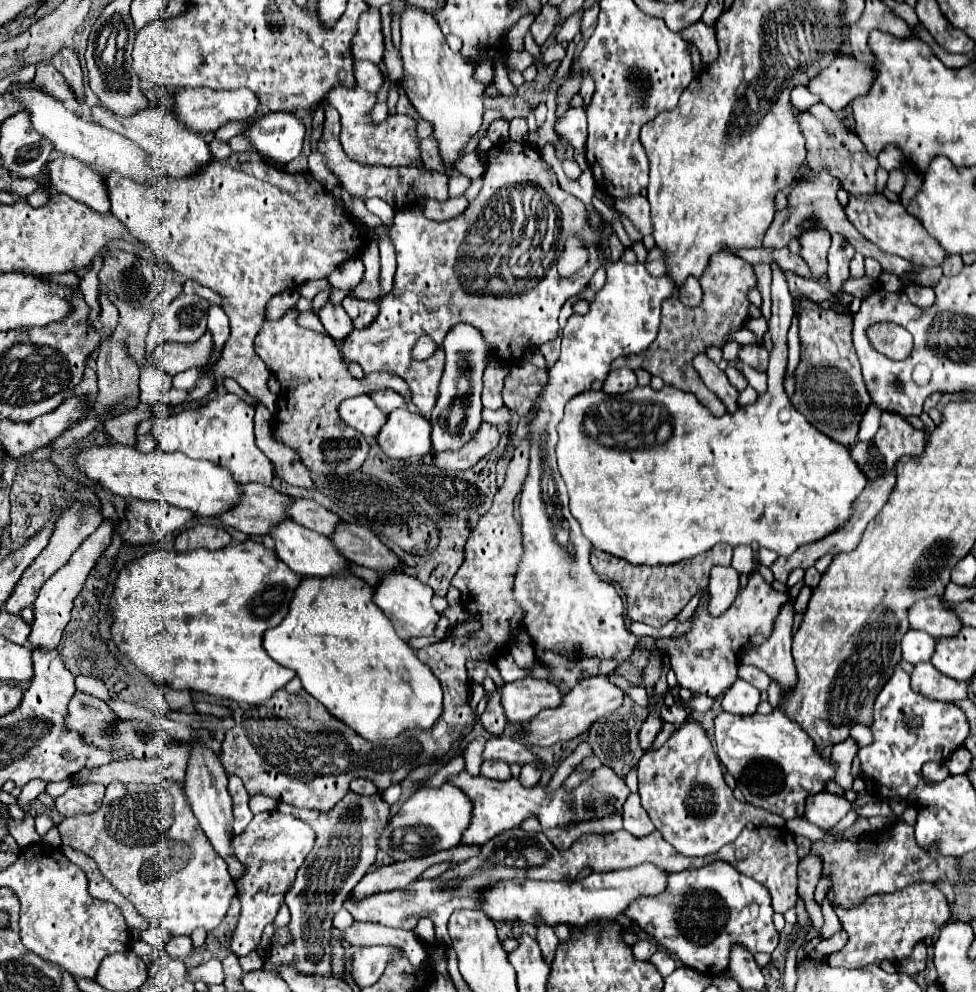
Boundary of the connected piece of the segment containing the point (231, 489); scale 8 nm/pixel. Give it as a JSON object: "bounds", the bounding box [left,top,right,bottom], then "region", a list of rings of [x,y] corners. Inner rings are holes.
{"bounds":[76,445,242,517],"region":[[[106,445],[90,447],[76,455],[76,467],[114,495],[126,499],[152,501],[162,499],[174,507],[194,511],[202,517],[216,517],[230,511],[242,497],[242,485],[232,479],[232,473],[210,461],[194,461],[182,453],[140,453],[134,447]]]}

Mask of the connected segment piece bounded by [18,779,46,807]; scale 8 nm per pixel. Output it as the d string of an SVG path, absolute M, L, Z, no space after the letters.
M38 779L36 781L30 781L28 785L22 787L22 793L18 795L18 805L20 807L30 805L38 797L38 793L42 793L44 789L46 789L46 783L38 783Z

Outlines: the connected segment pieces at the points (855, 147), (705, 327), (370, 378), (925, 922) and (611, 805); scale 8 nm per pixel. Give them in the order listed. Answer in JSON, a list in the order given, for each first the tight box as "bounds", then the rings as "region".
[{"bounds":[798,103,878,195],"region":[[[818,103],[812,105],[808,111],[802,111],[798,115],[802,133],[806,137],[806,151],[808,151],[808,165],[816,173],[826,171],[834,179],[842,183],[842,189],[850,195],[874,195],[878,193],[876,189],[876,169],[878,169],[878,159],[872,157],[864,143],[858,139],[854,131],[850,131],[848,125],[826,105]]]},{"bounds":[612,253,754,415],"region":[[[714,253],[700,277],[700,285],[704,291],[704,299],[698,307],[686,307],[676,297],[666,299],[666,303],[662,303],[662,323],[660,323],[658,339],[654,339],[654,343],[646,351],[638,355],[630,355],[630,359],[628,357],[616,359],[612,363],[612,369],[644,367],[650,375],[658,375],[666,385],[672,385],[686,393],[694,393],[698,401],[704,407],[708,407],[714,415],[724,415],[726,409],[718,409],[712,405],[714,393],[708,391],[702,379],[696,377],[692,359],[694,355],[704,353],[708,345],[722,347],[724,345],[722,339],[730,331],[738,331],[744,325],[750,307],[746,291],[754,287],[754,271],[752,265],[742,261],[740,257],[734,257],[730,253]]]},{"bounds":[254,309,410,475],"region":[[[290,309],[282,319],[278,321],[266,321],[262,325],[262,329],[258,331],[256,339],[254,339],[254,351],[268,367],[268,369],[277,376],[280,381],[280,393],[278,393],[278,415],[274,419],[272,425],[272,433],[276,435],[276,439],[282,439],[282,443],[286,443],[288,447],[292,447],[294,451],[298,451],[302,463],[306,463],[306,467],[312,473],[318,475],[348,475],[350,471],[356,471],[362,467],[364,459],[368,457],[368,441],[364,435],[358,435],[358,431],[354,431],[354,427],[346,425],[340,415],[338,415],[338,407],[344,399],[348,397],[356,397],[356,395],[370,395],[374,391],[380,389],[394,389],[398,391],[406,401],[410,401],[410,391],[406,387],[406,383],[402,383],[402,379],[394,377],[394,375],[386,375],[386,373],[372,373],[372,375],[364,375],[362,379],[354,379],[346,367],[346,363],[342,361],[342,353],[336,347],[336,343],[326,335],[326,333],[314,333],[310,329],[304,329],[296,323],[296,309]]]},{"bounds":[830,883,952,969],"region":[[[910,883],[908,887],[894,893],[870,895],[852,909],[834,907],[834,911],[850,939],[840,953],[830,955],[830,963],[848,969],[880,963],[882,959],[900,963],[912,955],[916,943],[924,941],[928,935],[934,935],[952,917],[946,895],[932,883]]]},{"bounds":[450,767,630,845],"region":[[[608,767],[596,769],[586,781],[582,781],[572,791],[566,791],[564,787],[550,791],[548,783],[544,783],[544,785],[536,783],[532,787],[524,787],[518,779],[492,781],[482,775],[472,777],[466,771],[452,777],[450,783],[462,787],[474,803],[474,819],[472,819],[470,827],[464,831],[464,839],[462,839],[468,845],[484,845],[486,841],[494,839],[496,835],[518,827],[528,817],[536,817],[540,821],[542,829],[552,829],[552,827],[570,827],[572,823],[590,821],[594,817],[602,819],[612,813],[622,813],[624,801],[630,795],[630,789],[626,787],[624,779],[620,779]]]}]

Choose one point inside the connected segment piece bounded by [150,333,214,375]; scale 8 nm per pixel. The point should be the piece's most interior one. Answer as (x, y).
(172, 359)

